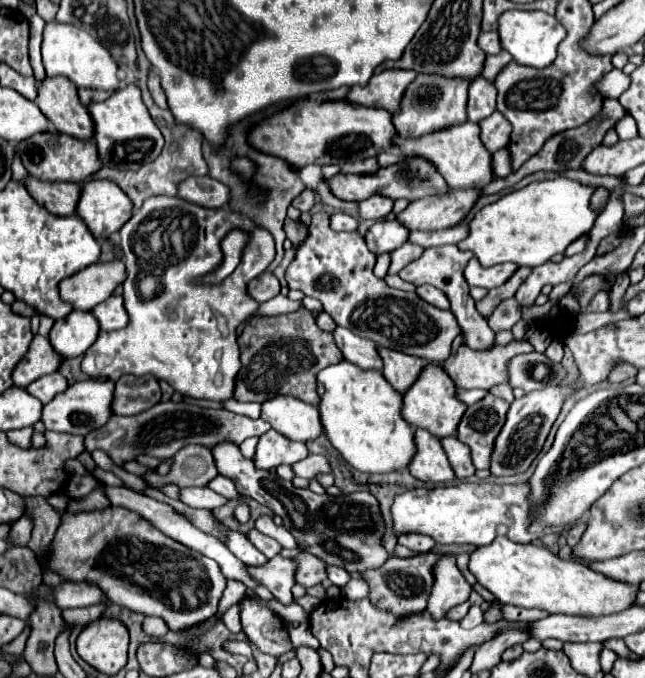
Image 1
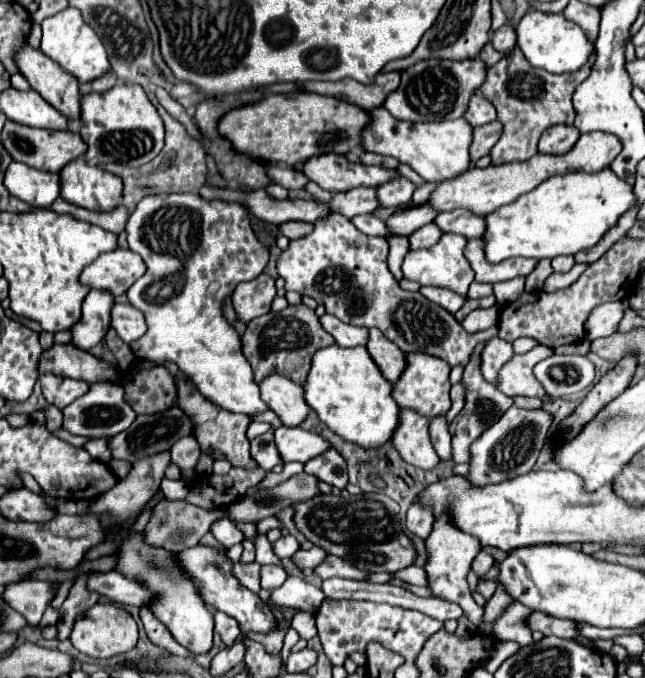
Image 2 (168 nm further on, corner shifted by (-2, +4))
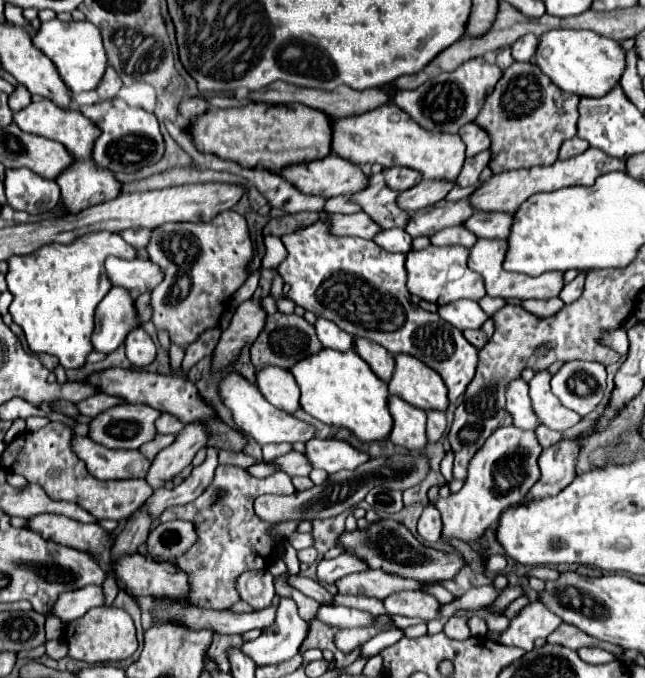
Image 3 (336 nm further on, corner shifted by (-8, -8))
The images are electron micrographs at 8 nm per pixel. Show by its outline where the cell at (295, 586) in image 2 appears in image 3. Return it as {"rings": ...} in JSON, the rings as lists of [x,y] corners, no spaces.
{"rings":[[[321,606],[321,612],[317,618],[335,628],[357,628],[357,626],[369,628],[375,624],[373,614],[363,610],[343,608],[343,606]]]}

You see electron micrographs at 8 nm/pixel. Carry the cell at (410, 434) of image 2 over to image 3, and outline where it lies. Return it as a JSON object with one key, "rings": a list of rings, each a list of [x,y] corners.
{"rings":[[[389,396],[389,412],[393,418],[393,430],[391,430],[391,440],[399,446],[405,446],[409,450],[423,450],[427,444],[425,436],[425,420],[427,414],[421,408],[415,408],[401,400],[399,396]]]}

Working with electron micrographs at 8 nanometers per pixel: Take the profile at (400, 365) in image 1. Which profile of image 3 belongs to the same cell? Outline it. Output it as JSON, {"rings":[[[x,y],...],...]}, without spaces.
{"rings":[[[353,338],[353,350],[371,366],[371,370],[383,380],[389,382],[393,376],[393,368],[395,368],[395,360],[393,356],[381,348],[377,342],[373,340],[365,340],[365,338]]]}

